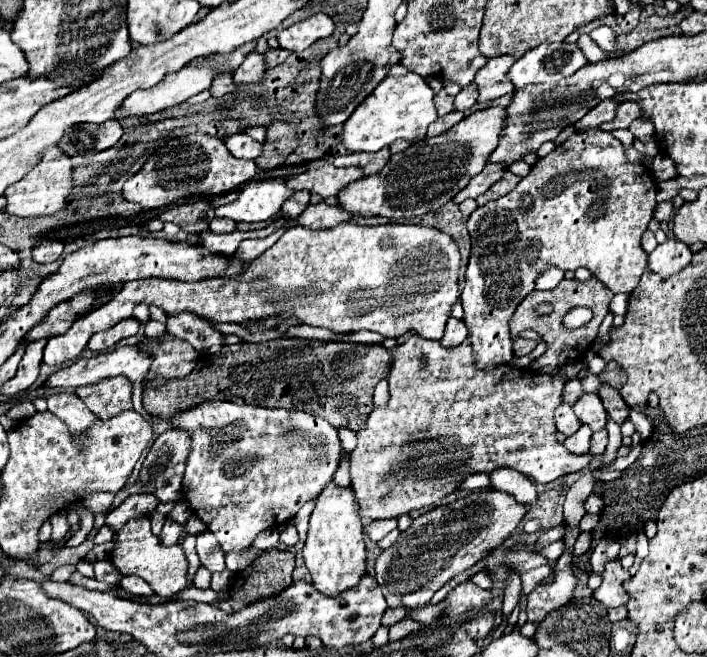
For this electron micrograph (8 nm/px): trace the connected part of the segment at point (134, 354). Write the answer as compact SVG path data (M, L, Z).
M119 346L113 352L101 352L101 354L95 354L91 358L79 358L75 364L71 364L67 368L61 368L55 374L51 374L45 384L51 386L51 388L67 390L67 388L79 388L79 386L95 384L95 382L111 378L111 376L127 376L133 382L133 407L147 418L150 415L143 408L142 392L143 380L145 380L147 372L149 372L151 362L153 362L153 356L151 356L151 352L147 348L141 348L141 346Z

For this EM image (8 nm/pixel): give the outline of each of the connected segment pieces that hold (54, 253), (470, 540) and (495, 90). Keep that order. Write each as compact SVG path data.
M43 240L33 246L33 260L41 264L53 262L61 256L61 252L63 252L63 244L59 240Z
M481 490L455 498L453 502L431 508L417 516L413 524L401 532L399 540L381 552L375 562L375 576L389 608L403 606L419 610L429 604L431 596L455 574L465 572L487 552L497 548L515 530L527 514L527 506L499 490Z
M509 54L487 60L487 64L479 70L479 74L475 74L475 80L473 80L479 92L477 102L491 102L503 94L513 92L513 84L509 84L505 78L505 72L511 68L513 62L515 58Z

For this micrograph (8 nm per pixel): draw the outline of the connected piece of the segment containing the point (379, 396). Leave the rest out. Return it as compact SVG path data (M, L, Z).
M381 380L377 386L375 386L375 396L373 396L373 402L375 406L385 406L385 402L389 400L389 392L387 392L387 380Z

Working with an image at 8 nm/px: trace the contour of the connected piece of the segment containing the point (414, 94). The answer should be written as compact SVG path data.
M407 72L405 76L391 78L379 82L375 92L355 108L349 120L343 124L343 146L349 152L377 152L385 146L391 146L397 138L403 140L421 140L425 138L427 126L437 120L437 110L433 106L435 92L429 88L425 78L419 74Z

